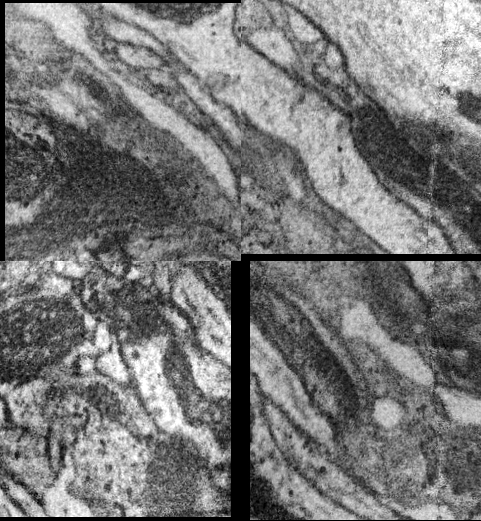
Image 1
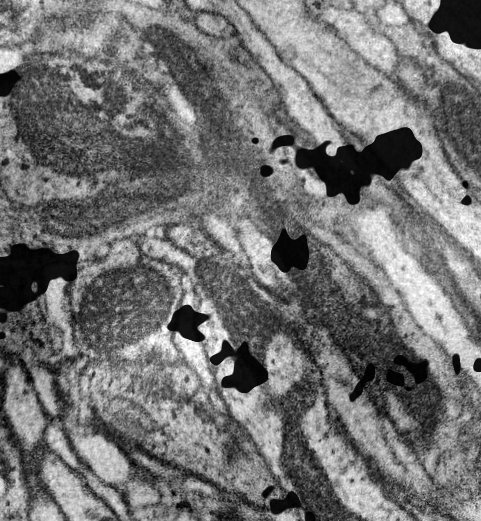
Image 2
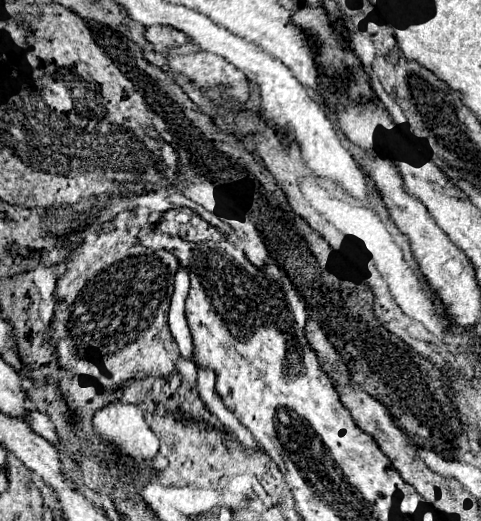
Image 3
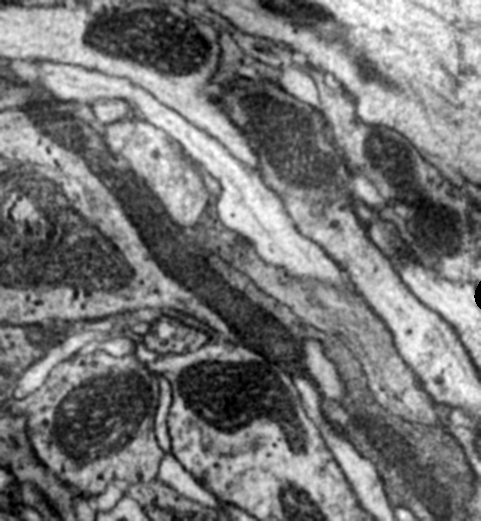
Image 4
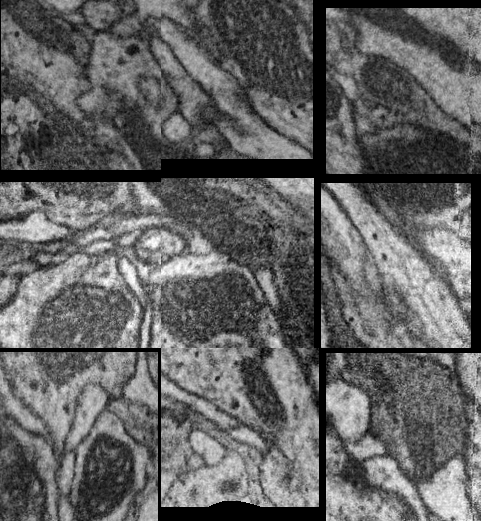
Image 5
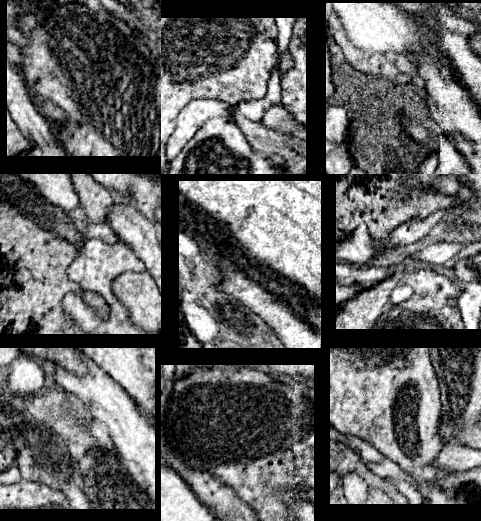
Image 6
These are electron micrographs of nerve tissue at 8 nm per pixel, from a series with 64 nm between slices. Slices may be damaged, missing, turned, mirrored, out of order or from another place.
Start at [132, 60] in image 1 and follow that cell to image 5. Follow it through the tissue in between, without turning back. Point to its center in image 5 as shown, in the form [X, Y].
[99, 13]

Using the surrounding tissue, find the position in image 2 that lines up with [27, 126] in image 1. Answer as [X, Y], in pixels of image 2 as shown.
[98, 95]

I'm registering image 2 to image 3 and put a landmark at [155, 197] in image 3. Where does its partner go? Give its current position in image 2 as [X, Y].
[171, 208]

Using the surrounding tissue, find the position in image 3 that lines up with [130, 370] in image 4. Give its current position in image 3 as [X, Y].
[150, 250]

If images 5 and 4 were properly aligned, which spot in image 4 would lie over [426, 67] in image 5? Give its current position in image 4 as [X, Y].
[417, 129]

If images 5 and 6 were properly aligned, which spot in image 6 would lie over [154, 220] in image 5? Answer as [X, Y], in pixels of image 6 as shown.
[478, 245]

